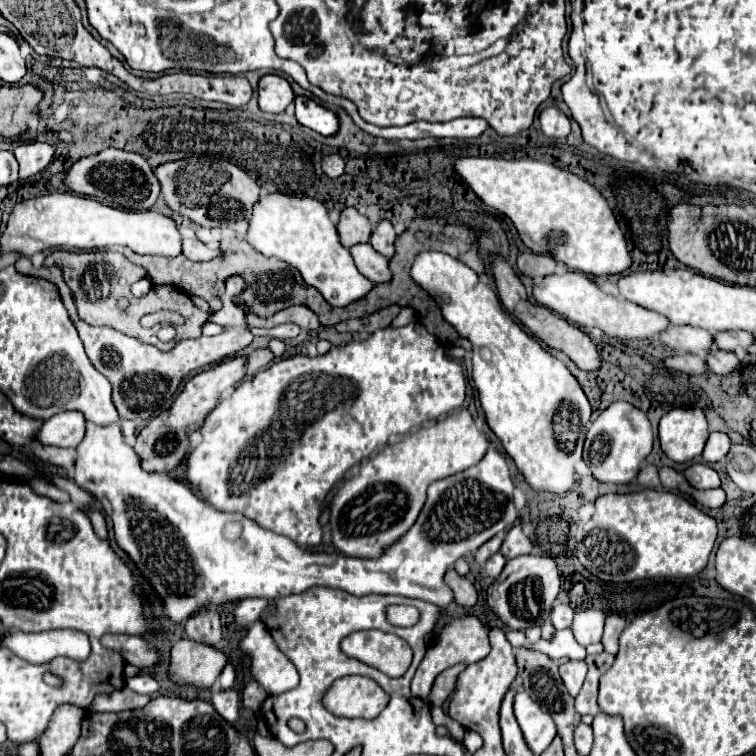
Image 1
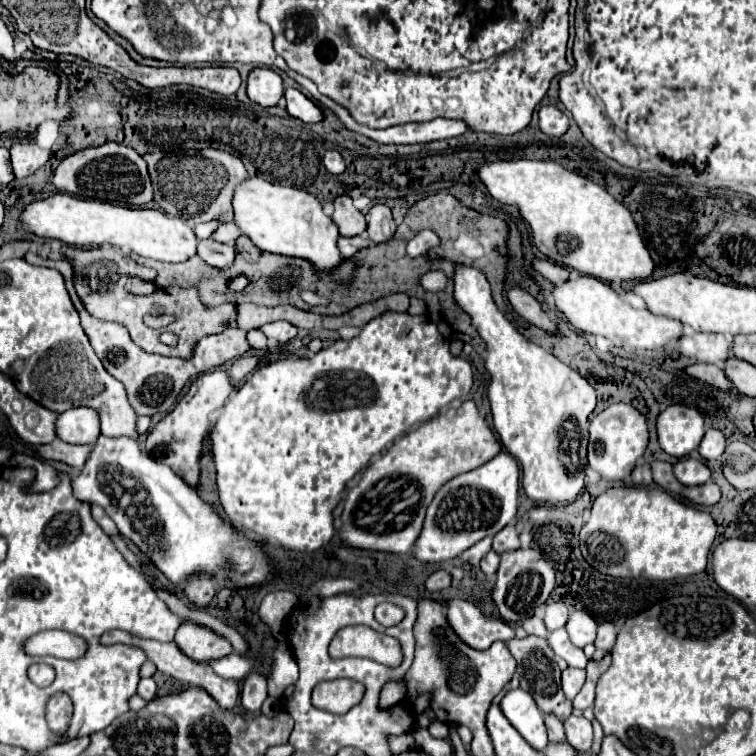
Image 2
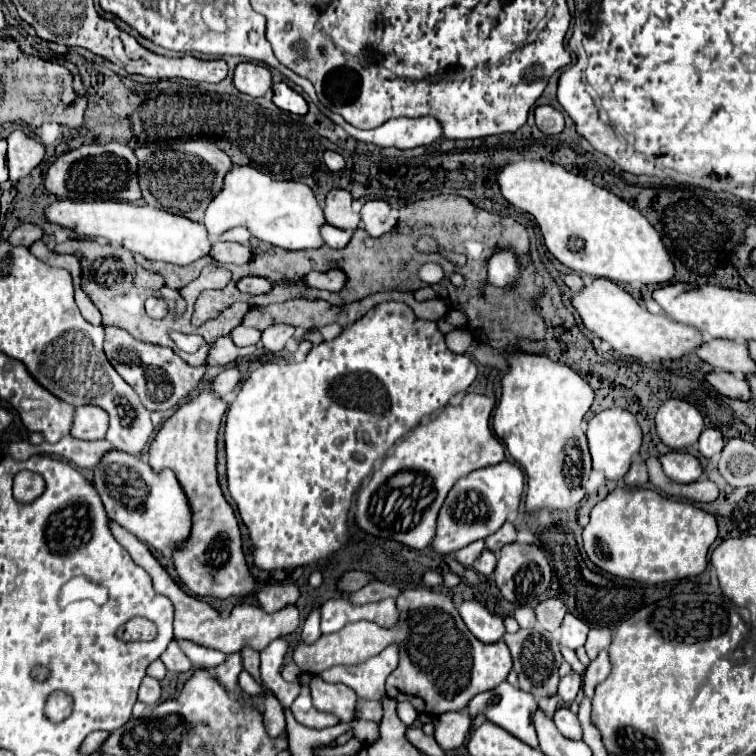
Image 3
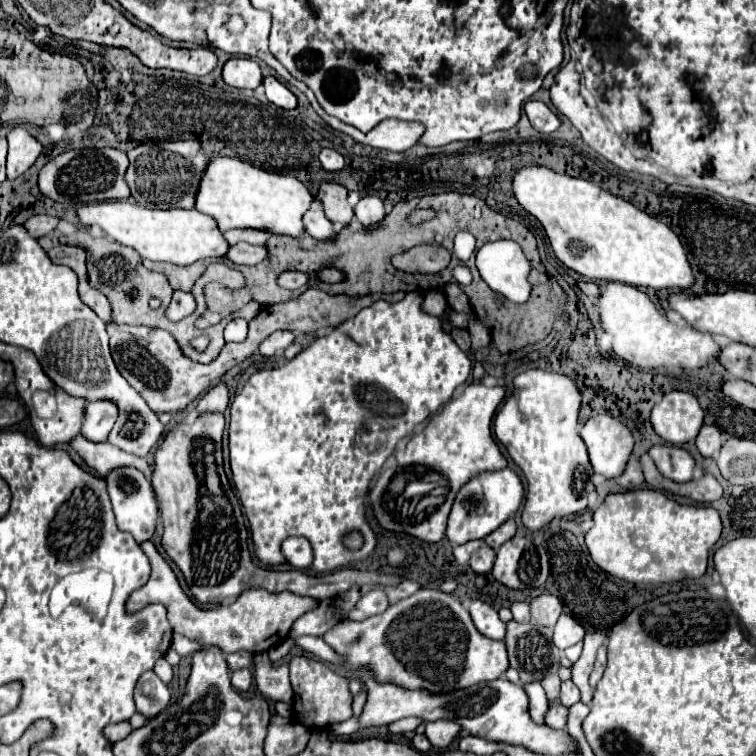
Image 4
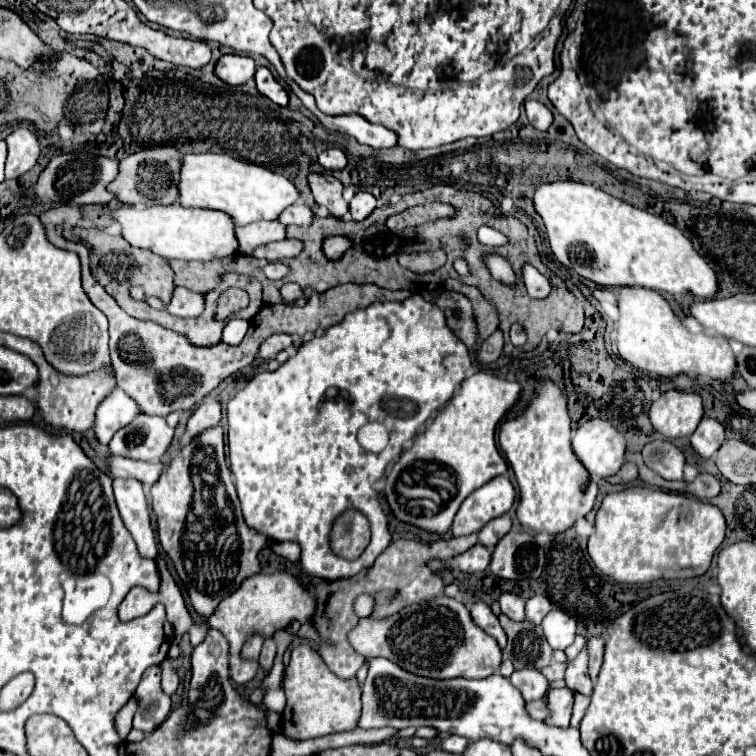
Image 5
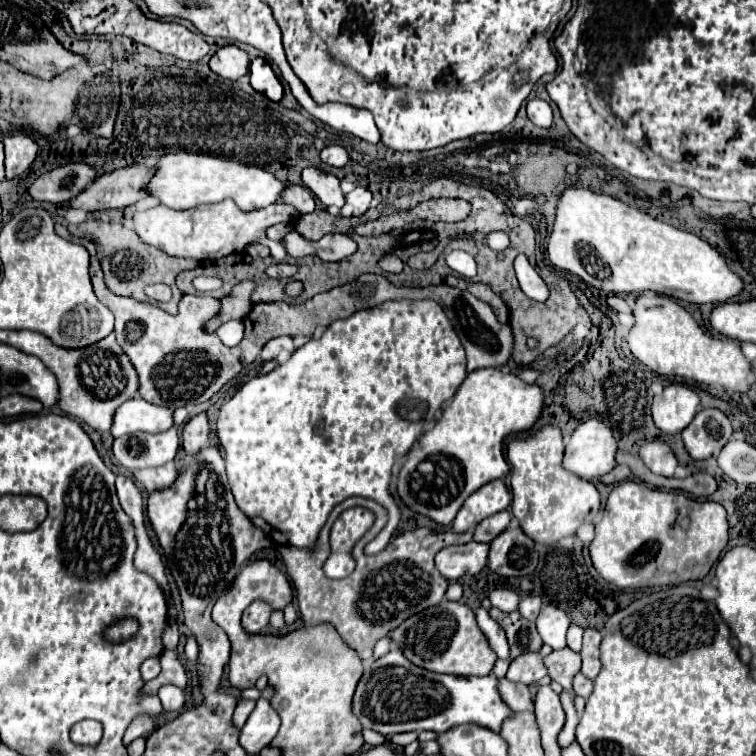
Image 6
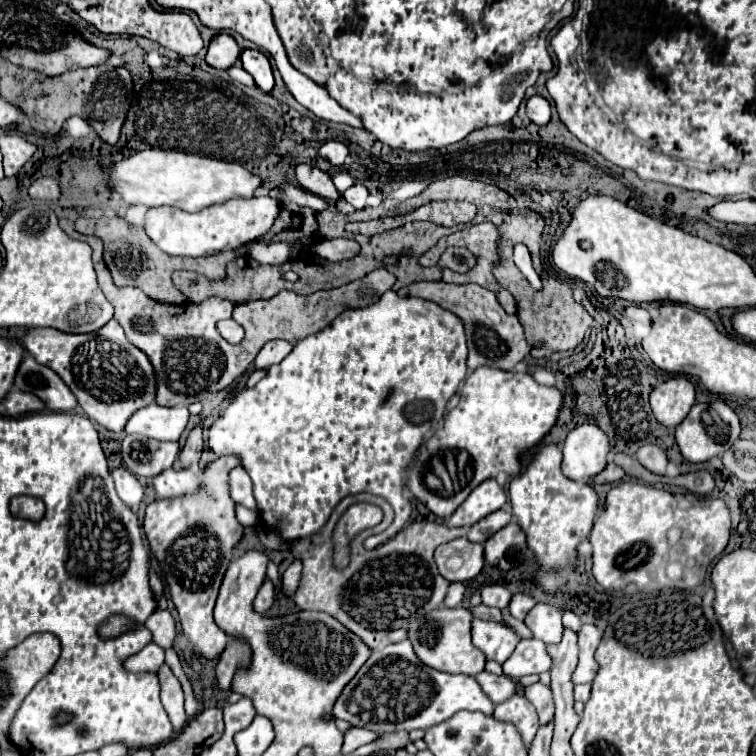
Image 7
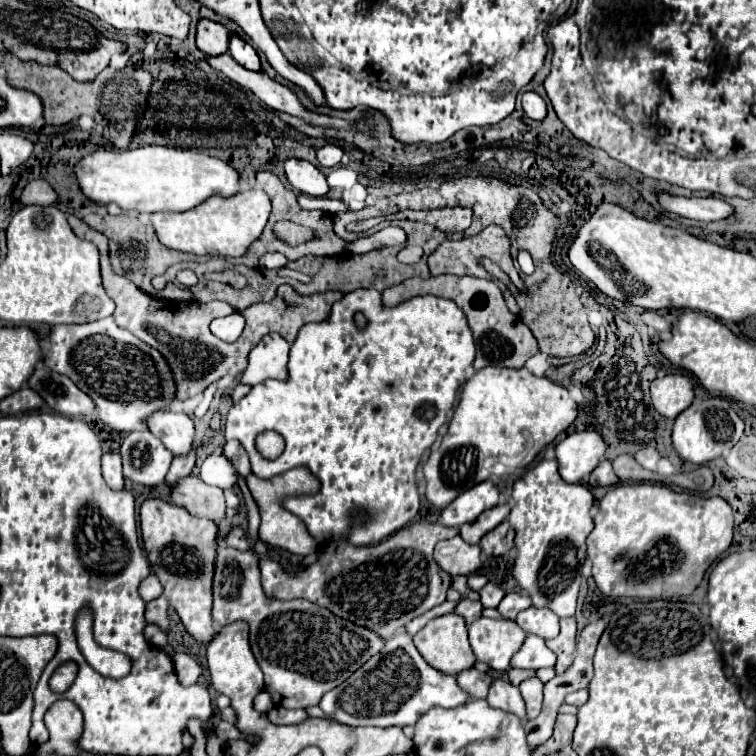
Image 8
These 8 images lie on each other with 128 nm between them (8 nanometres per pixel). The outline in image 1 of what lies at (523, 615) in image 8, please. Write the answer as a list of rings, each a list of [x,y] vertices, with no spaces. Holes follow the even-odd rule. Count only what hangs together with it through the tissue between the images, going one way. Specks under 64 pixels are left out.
[[[602,610],[578,612],[574,616],[574,624],[572,624],[572,632],[574,632],[576,640],[582,646],[588,646],[592,642],[600,642],[602,630],[604,630],[604,620],[606,620],[606,614]]]

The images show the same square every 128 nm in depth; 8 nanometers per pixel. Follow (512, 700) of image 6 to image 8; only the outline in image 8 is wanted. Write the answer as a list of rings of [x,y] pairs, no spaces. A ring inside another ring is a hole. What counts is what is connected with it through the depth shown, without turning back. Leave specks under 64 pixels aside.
[[[476,668],[472,670],[464,670],[456,676],[456,680],[460,680],[460,686],[472,696],[472,698],[486,698],[488,690],[494,682],[494,678],[490,674],[478,672]]]

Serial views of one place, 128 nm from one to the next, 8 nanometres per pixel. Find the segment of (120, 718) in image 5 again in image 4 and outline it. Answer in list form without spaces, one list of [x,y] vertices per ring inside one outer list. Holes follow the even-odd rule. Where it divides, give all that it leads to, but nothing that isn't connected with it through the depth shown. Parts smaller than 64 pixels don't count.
[[[120,722],[120,724],[110,724],[110,726],[106,726],[106,728],[104,728],[104,734],[106,734],[108,742],[116,742],[116,740],[128,736],[130,730],[132,730],[132,728],[130,728],[130,722]]]

